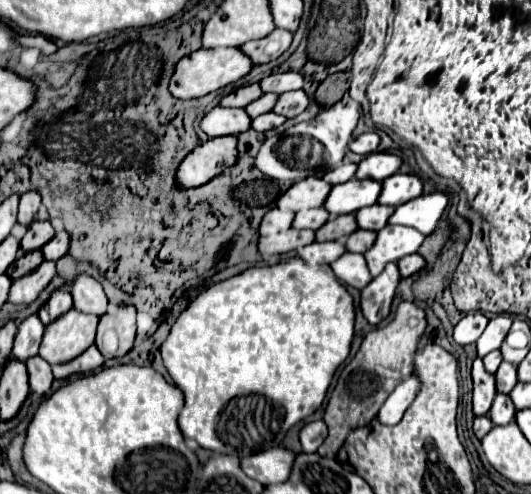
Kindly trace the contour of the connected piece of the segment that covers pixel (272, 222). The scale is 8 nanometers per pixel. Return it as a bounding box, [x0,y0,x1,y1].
[259,206,294,237]

